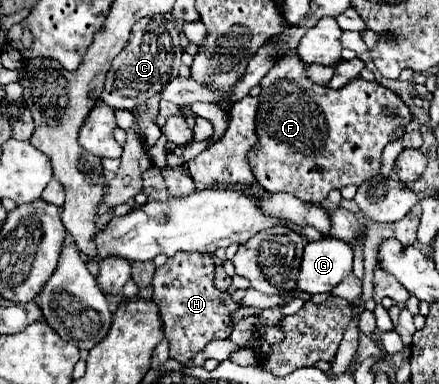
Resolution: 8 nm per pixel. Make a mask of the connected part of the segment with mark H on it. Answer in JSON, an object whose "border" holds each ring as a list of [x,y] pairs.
{"border":[[[175,253],[173,257],[167,259],[165,265],[155,269],[153,275],[153,301],[157,301],[159,311],[161,311],[161,319],[163,319],[163,331],[165,337],[169,341],[169,357],[179,361],[181,365],[187,365],[189,359],[193,359],[209,341],[213,339],[227,339],[233,331],[233,323],[231,323],[231,313],[239,307],[231,295],[221,293],[215,285],[213,285],[213,257],[207,253]]]}

